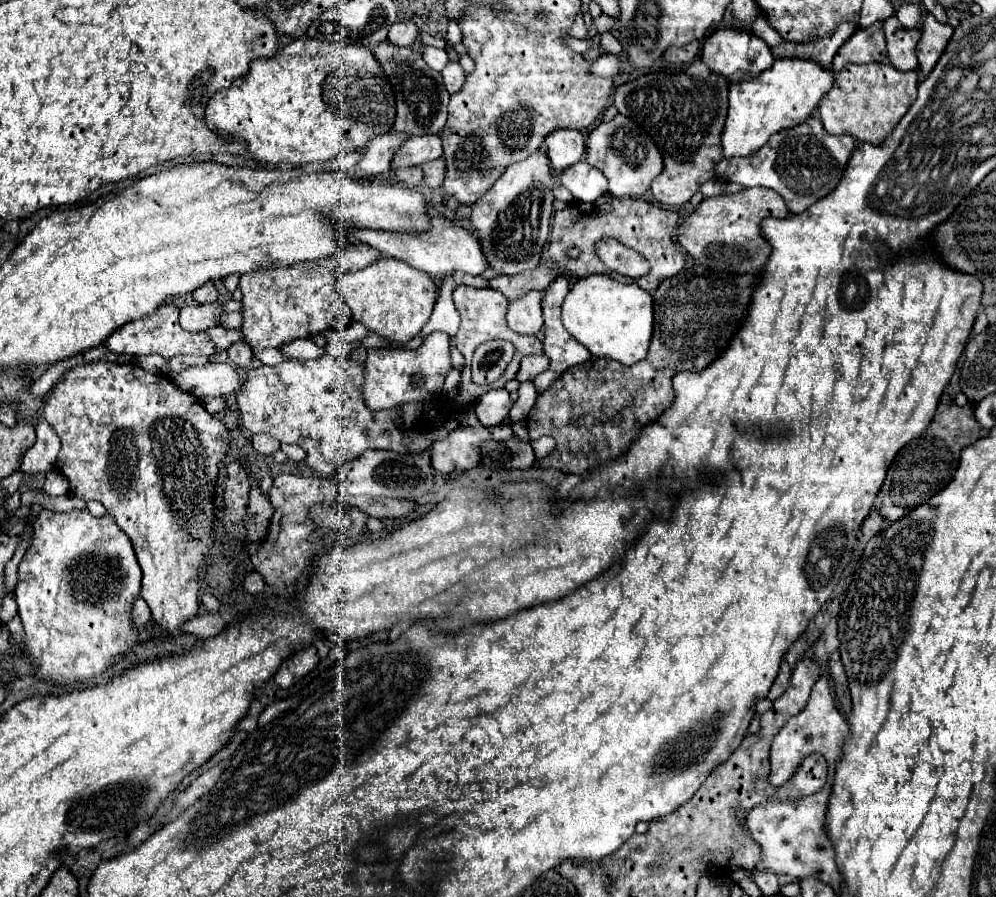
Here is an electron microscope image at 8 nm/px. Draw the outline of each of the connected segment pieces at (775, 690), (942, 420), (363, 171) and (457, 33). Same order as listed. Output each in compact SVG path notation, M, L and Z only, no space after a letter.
M782 661L780 673L778 673L778 677L776 677L776 681L774 681L774 685L772 685L770 693L768 693L768 699L770 699L770 701L778 699L778 697L786 691L786 687L788 687L788 683L790 683L790 673L792 673L790 665L788 665L786 661Z
M940 403L938 411L928 425L926 433L918 439L912 439L906 447L900 449L896 459L892 461L884 485L874 501L876 511L888 521L894 523L908 515L918 505L926 503L930 497L934 497L938 491L942 491L954 477L958 467L958 457L962 447L972 445L980 439L980 427L976 425L976 419L972 417L972 405L958 407L954 403Z
M390 129L384 135L378 135L370 141L362 161L356 165L356 177L370 177L370 175L382 175L390 171L390 163L398 147L408 139L408 133L400 133L396 129Z
M451 19L448 20L447 40L453 46L460 43L462 40L462 32L458 26L458 23Z

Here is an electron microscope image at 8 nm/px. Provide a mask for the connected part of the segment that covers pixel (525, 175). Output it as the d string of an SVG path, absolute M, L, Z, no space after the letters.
M540 149L540 151L532 153L530 157L526 157L524 161L506 167L506 171L496 179L496 185L492 185L488 189L488 193L484 193L476 201L476 205L472 209L472 229L476 231L476 235L482 243L484 255L488 257L488 265L494 271L504 273L504 275L518 275L518 273L538 267L540 253L542 253L544 241L550 231L550 217L554 213L554 207L552 207L556 201L556 197L552 193L554 185L556 185L556 177L550 169L548 155L546 155L546 151Z

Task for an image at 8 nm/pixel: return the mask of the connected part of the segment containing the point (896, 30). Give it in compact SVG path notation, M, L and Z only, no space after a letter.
M888 17L884 21L884 33L888 43L888 59L896 69L910 71L918 67L916 43L920 39L918 29L904 29L898 17Z

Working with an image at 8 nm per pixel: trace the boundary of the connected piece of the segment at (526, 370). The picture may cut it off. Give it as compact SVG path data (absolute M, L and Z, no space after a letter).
M534 355L534 357L524 357L520 363L520 371L516 379L522 381L534 381L540 373L544 373L550 367L550 359L546 355Z

